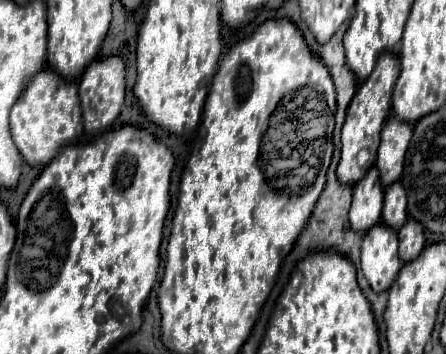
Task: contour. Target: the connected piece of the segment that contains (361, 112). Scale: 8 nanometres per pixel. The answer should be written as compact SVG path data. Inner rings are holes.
M383 52L377 58L377 64L369 78L361 82L357 88L349 108L347 108L347 118L343 124L341 132L341 160L337 166L337 176L343 184L355 184L361 180L361 176L367 172L367 168L375 162L377 156L377 146L379 146L379 132L383 128L383 122L391 114L391 96L393 96L393 84L397 82L397 72L399 72L399 60L391 52Z

